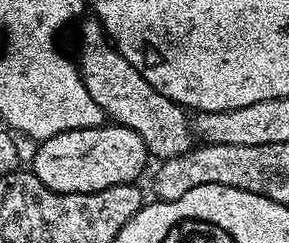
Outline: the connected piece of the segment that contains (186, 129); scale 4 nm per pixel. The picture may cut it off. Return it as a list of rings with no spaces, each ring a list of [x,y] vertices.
[[[88,18],[88,21],[80,28],[78,67],[90,98],[98,102],[98,106],[111,123],[134,130],[134,134],[142,137],[144,145],[148,148],[149,157],[156,159],[157,156],[157,161],[163,162],[180,154],[186,154],[194,147],[194,129],[190,123],[189,113],[170,98],[166,98],[166,94],[158,94],[158,90],[154,90],[154,86],[150,86],[150,82],[146,82],[146,78],[142,78],[142,74],[138,74],[138,70],[134,70],[134,66],[130,66],[126,58],[122,58],[115,44],[104,35],[99,23],[92,18]]]

